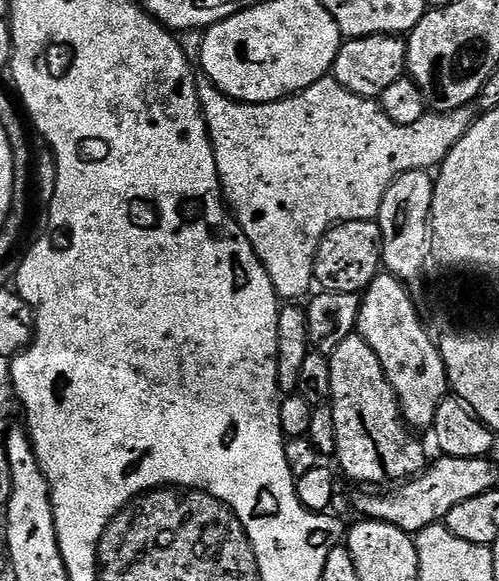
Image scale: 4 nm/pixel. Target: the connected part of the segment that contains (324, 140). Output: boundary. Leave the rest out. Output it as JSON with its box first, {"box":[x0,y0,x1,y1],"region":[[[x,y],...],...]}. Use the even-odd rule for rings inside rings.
{"box":[199,75,477,303],"region":[[[331,75],[322,77],[317,83],[313,83],[307,89],[303,89],[291,97],[286,97],[284,101],[270,101],[264,105],[245,105],[241,101],[233,101],[210,81],[203,79],[199,81],[199,102],[203,108],[203,117],[207,120],[207,130],[211,135],[211,142],[215,148],[217,171],[219,172],[219,182],[223,185],[224,198],[235,222],[249,239],[253,251],[257,251],[265,271],[269,271],[269,279],[273,283],[276,295],[287,303],[298,302],[312,292],[313,286],[316,284],[315,256],[328,231],[333,226],[344,225],[346,221],[376,220],[383,196],[398,177],[409,171],[417,171],[418,169],[431,171],[442,165],[443,160],[449,155],[449,151],[453,151],[453,147],[457,147],[457,143],[471,130],[471,126],[477,120],[477,113],[474,113],[474,108],[468,107],[466,109],[454,109],[448,113],[428,111],[423,114],[421,119],[417,119],[417,123],[409,123],[409,127],[401,127],[401,123],[393,123],[393,119],[389,119],[389,115],[385,115],[385,111],[379,106],[378,100],[353,95],[353,91],[341,87],[341,83],[337,83],[334,76]]]}

